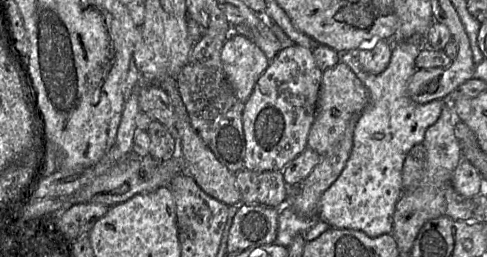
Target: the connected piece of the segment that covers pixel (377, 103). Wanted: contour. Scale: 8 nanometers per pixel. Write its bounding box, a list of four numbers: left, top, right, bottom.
[318,35,446,238]

